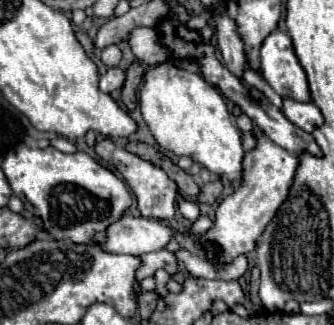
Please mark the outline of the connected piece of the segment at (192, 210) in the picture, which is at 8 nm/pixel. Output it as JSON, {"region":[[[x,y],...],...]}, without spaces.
{"region":[[[180,200],[180,202],[178,202],[178,208],[180,208],[182,216],[184,216],[184,218],[188,218],[190,222],[196,222],[196,220],[198,220],[198,216],[200,216],[198,204],[194,204],[194,202],[188,202],[188,200]]]}

